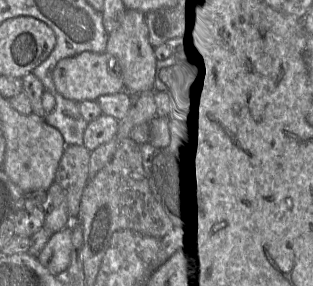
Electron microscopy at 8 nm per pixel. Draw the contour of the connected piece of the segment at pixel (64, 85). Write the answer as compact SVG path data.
M87 51L60 60L53 70L53 82L62 97L76 103L97 101L100 96L117 94L124 90L121 68L108 53Z

